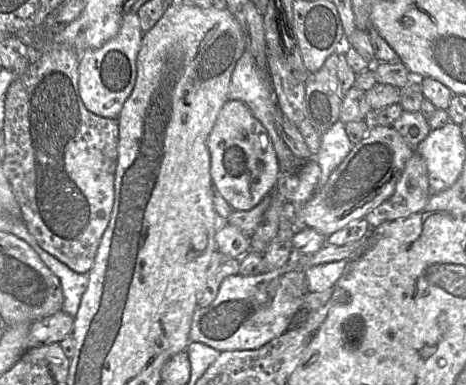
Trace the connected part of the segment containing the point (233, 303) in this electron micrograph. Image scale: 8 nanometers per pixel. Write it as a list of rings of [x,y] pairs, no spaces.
[[[292,251],[291,258],[287,263],[285,263],[283,266],[279,268],[273,269],[270,272],[265,272],[257,276],[242,276],[237,274],[237,275],[232,275],[225,278],[221,283],[218,294],[216,298],[213,300],[213,302],[207,307],[196,308],[192,318],[192,323],[191,323],[190,333],[189,333],[190,342],[204,343],[220,352],[235,351],[235,350],[256,350],[261,348],[265,344],[269,343],[273,339],[278,338],[283,333],[285,333],[288,330],[292,317],[300,307],[304,297],[309,293],[307,277],[305,272],[301,269],[301,263],[299,263],[301,256],[306,256],[306,255],[298,255]]]

